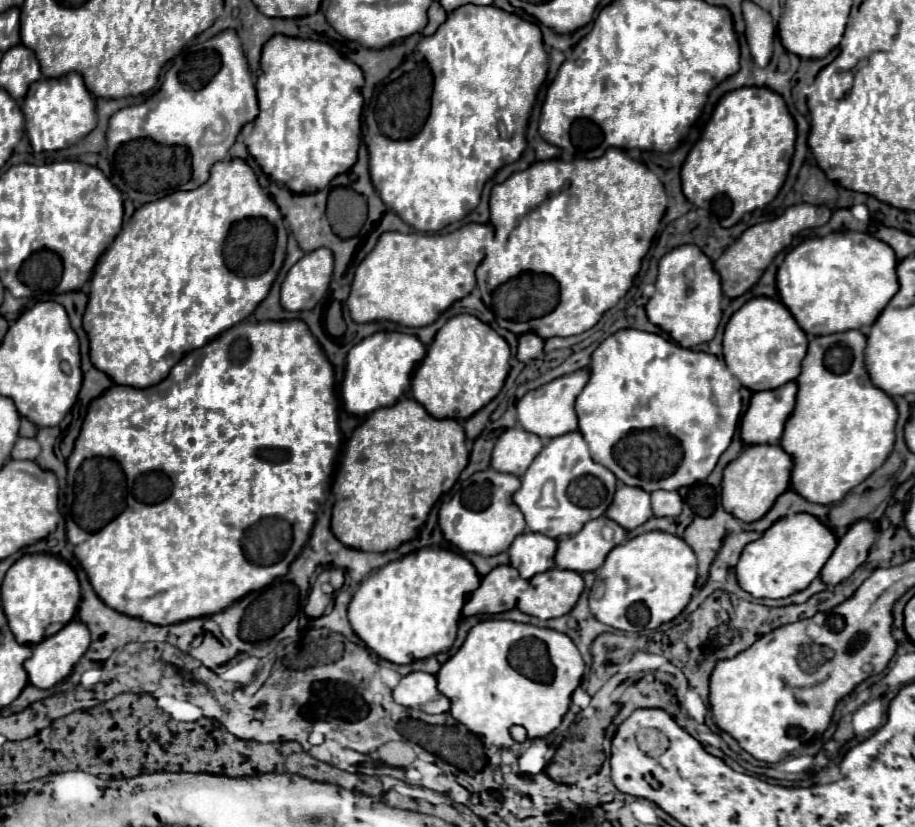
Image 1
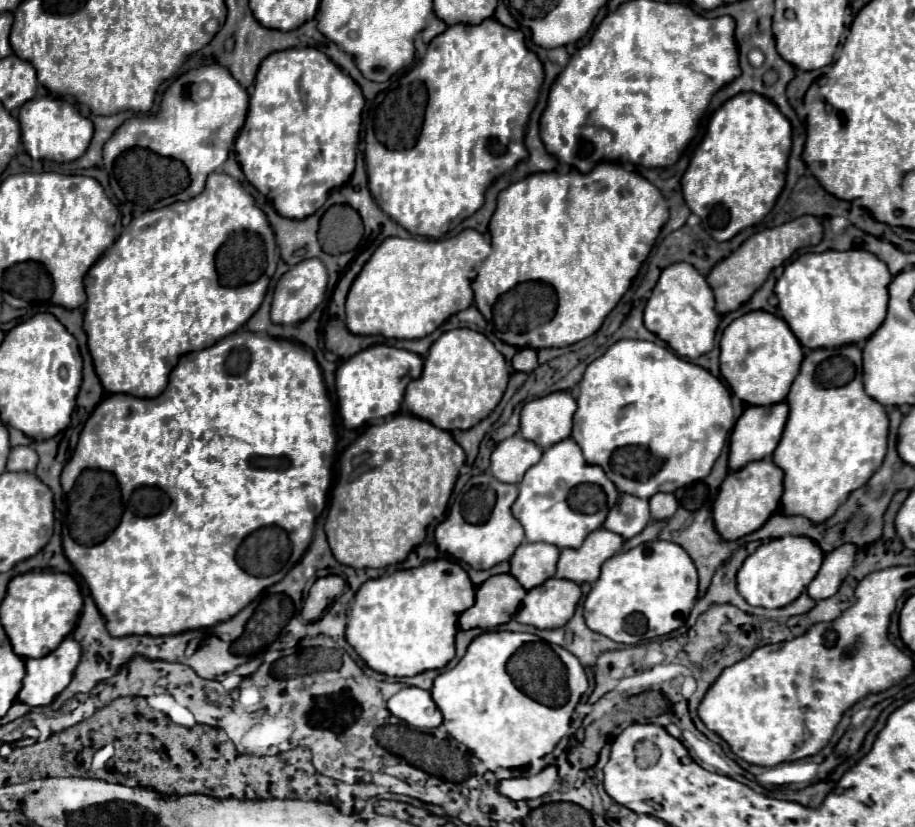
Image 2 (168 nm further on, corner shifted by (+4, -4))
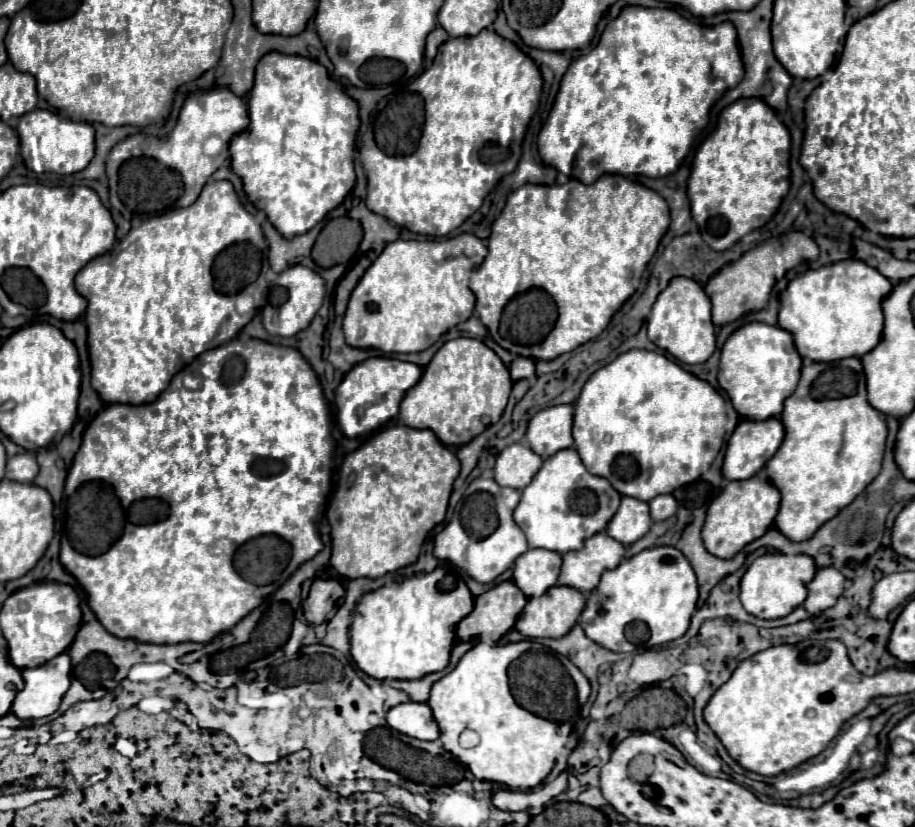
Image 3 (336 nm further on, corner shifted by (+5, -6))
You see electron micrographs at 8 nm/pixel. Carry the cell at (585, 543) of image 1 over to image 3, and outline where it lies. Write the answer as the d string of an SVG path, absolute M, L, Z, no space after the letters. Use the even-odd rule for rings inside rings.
M598 533L586 539L582 549L564 555L558 585L566 585L578 591L592 591L598 585L602 571L618 567L622 557L622 543L610 539L606 533Z

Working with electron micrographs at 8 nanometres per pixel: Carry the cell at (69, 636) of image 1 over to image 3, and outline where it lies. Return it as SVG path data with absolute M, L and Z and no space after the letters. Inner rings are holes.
M62 653L50 663L36 669L22 669L24 689L16 693L12 701L12 713L22 719L50 717L62 701L62 695L70 687L70 657Z

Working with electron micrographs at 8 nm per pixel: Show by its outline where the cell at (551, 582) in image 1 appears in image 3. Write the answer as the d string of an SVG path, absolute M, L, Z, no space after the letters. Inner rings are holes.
M550 587L542 597L528 599L522 615L516 621L516 629L524 637L552 637L566 635L578 621L586 607L586 599L572 587Z

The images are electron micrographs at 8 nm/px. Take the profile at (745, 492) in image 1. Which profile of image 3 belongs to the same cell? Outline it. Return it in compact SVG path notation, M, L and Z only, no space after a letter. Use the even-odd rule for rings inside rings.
M764 477L726 483L722 493L710 503L706 513L706 523L702 527L706 551L720 559L732 559L744 545L762 537L772 527L778 507L780 507L780 491Z

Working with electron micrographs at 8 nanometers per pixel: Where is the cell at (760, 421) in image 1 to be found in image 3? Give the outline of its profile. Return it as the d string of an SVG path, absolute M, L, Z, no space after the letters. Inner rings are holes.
M772 417L768 421L760 421L760 423L748 421L748 419L740 421L726 447L726 457L724 457L724 465L722 465L724 479L742 481L742 479L754 477L766 465L766 461L776 453L782 439L784 439L784 427L776 417Z

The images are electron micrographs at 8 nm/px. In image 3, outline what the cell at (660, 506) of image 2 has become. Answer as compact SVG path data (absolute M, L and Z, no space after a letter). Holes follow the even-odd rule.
M658 495L648 505L654 521L664 521L676 513L676 499L672 495Z

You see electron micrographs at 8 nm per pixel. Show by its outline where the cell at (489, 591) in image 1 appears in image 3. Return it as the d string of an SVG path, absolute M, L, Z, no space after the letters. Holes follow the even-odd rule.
M504 581L504 583L496 585L496 587L492 587L490 591L486 591L486 593L482 593L482 595L476 597L474 611L470 615L466 615L458 623L458 629L456 629L458 641L470 641L470 639L478 637L482 641L496 643L502 635L506 635L514 627L514 623L516 623L516 619L522 613L522 609L524 609L526 603L528 603L526 595L512 581Z

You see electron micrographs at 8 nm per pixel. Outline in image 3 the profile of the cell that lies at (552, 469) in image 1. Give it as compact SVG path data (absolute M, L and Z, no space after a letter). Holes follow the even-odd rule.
M562 449L544 461L532 483L522 491L514 521L526 533L528 545L556 551L560 555L582 549L584 541L606 531L622 495L606 479L590 475L574 449Z

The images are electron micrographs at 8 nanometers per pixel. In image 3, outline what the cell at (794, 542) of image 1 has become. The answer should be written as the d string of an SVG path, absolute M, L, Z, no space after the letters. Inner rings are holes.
M768 553L758 557L742 577L740 599L748 613L760 619L780 619L792 613L798 605L804 603L808 589L806 585L814 579L816 565L808 555L782 555Z

